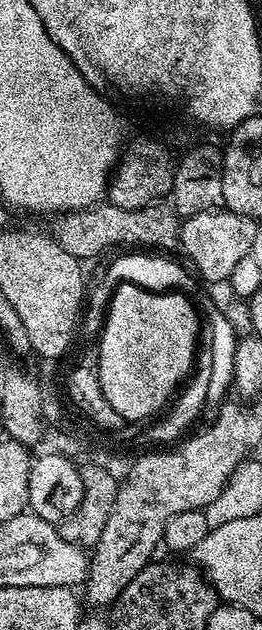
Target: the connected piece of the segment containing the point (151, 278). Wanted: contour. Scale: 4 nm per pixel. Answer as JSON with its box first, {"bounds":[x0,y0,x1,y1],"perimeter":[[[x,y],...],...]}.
{"bounds":[78,252,195,344],"perimeter":[[[125,252],[115,259],[105,270],[99,282],[90,287],[86,297],[86,303],[82,311],[82,318],[78,325],[78,341],[83,344],[94,343],[99,337],[105,324],[105,315],[109,309],[114,290],[121,283],[133,283],[149,292],[187,292],[195,281],[194,275],[190,274],[175,260],[171,260],[165,254],[159,252]]]}

